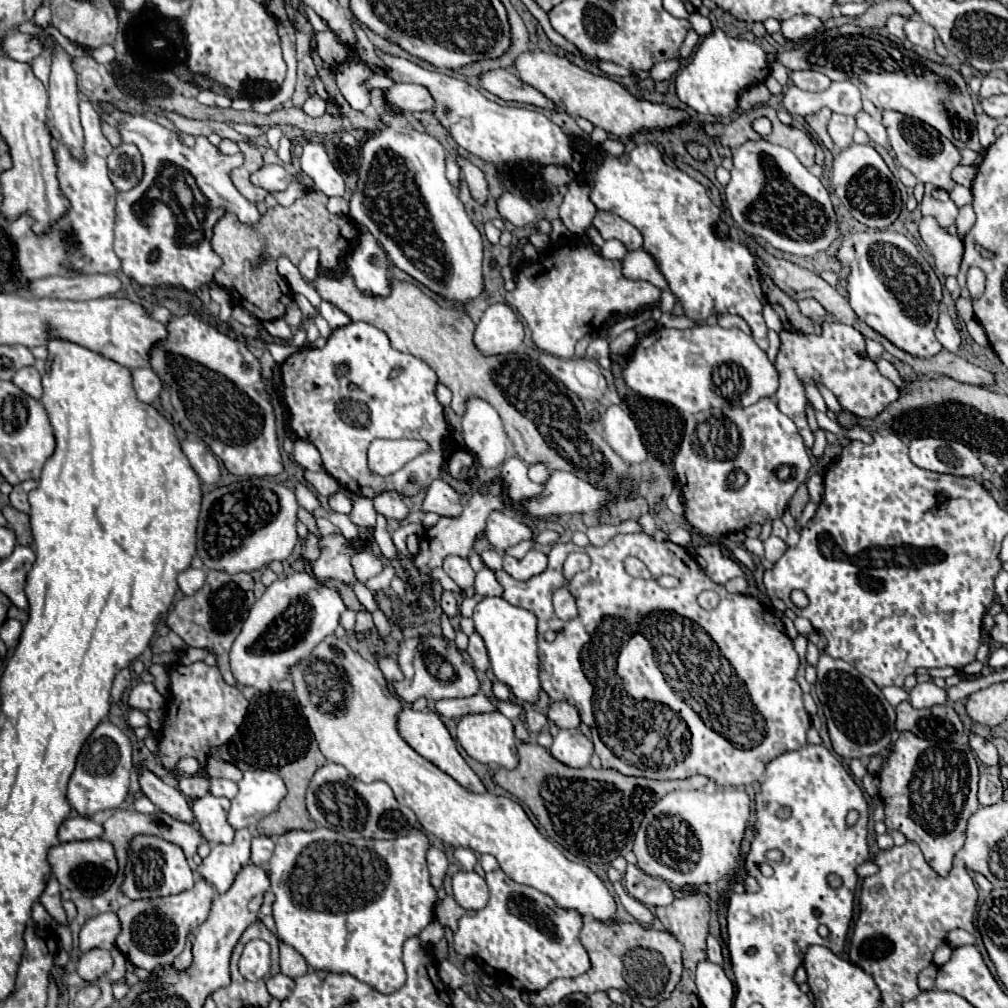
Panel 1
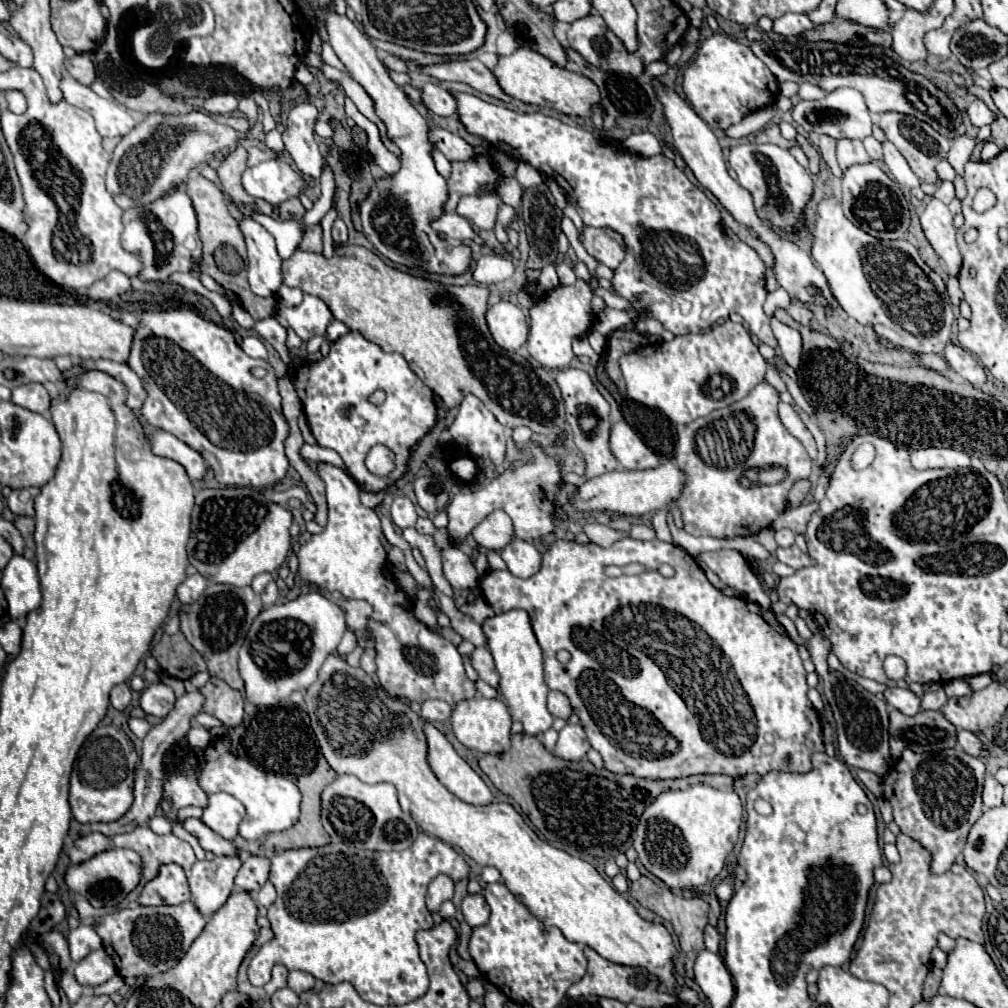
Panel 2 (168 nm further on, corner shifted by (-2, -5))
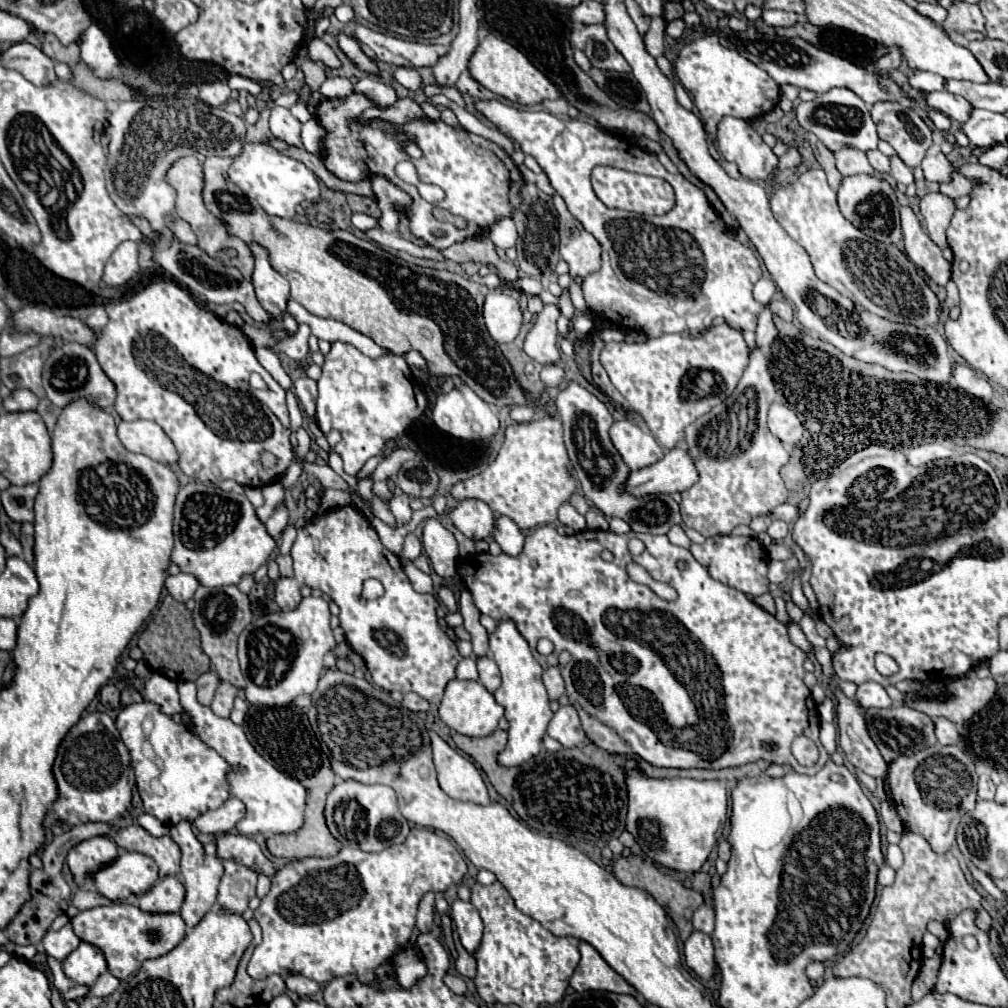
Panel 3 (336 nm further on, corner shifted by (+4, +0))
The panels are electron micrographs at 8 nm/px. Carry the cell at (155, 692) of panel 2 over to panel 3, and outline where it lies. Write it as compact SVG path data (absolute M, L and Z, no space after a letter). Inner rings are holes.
M152 673L152 677L144 685L142 695L148 703L158 705L162 713L166 713L166 715L176 715L178 713L178 715L182 715L182 725L190 725L190 717L178 701L176 683L170 681L168 677L162 677L160 673Z

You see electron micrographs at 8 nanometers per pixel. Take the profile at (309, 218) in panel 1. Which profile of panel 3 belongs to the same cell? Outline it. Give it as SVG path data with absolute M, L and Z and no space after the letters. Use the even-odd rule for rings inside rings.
M182 157L182 161L176 161L172 167L170 167L170 173L168 173L168 181L170 185L176 189L178 197L176 197L176 215L182 217L184 221L190 223L192 231L196 233L198 237L198 247L204 249L210 257L220 257L224 259L228 265L234 265L236 269L252 269L252 255L248 255L248 247L242 239L230 235L226 231L226 225L214 217L206 205L204 205L204 199L202 199L202 189L204 189L204 173L202 173L202 165L196 157ZM224 247L234 247L238 251L238 257L236 259L228 259L222 249Z

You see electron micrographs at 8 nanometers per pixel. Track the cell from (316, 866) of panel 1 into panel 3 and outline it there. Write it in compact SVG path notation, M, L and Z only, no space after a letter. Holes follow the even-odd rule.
M412 827L402 845L392 845L382 853L364 853L360 849L342 847L334 857L304 857L292 861L276 869L270 893L254 911L254 917L262 927L262 943L252 953L248 975L252 979L266 979L272 973L300 973L318 983L328 983L342 975L356 975L362 983L370 983L380 965L394 963L393 975L398 987L412 989L426 975L426 965L410 943L418 901L430 889L446 891L448 887L458 885L466 871L466 863L458 849L444 835L422 827Z

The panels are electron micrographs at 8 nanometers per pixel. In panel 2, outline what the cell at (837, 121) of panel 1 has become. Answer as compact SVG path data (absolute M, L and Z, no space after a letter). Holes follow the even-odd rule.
M840 140L838 142L838 164L842 170L854 164L864 164L864 162L872 162L872 158L866 154L860 140Z

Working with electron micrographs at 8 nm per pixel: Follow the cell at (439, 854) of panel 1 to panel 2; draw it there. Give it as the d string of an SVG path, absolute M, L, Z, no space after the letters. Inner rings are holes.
M438 876L430 882L428 886L428 896L426 896L426 908L430 912L438 912L440 904L446 900L452 900L454 894L454 882L448 876Z

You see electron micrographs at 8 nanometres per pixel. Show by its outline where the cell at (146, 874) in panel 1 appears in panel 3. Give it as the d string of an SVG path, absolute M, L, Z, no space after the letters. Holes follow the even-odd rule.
M166 875L156 883L146 893L140 895L140 907L150 913L180 911L184 901L184 885L180 883L180 879L174 875Z

